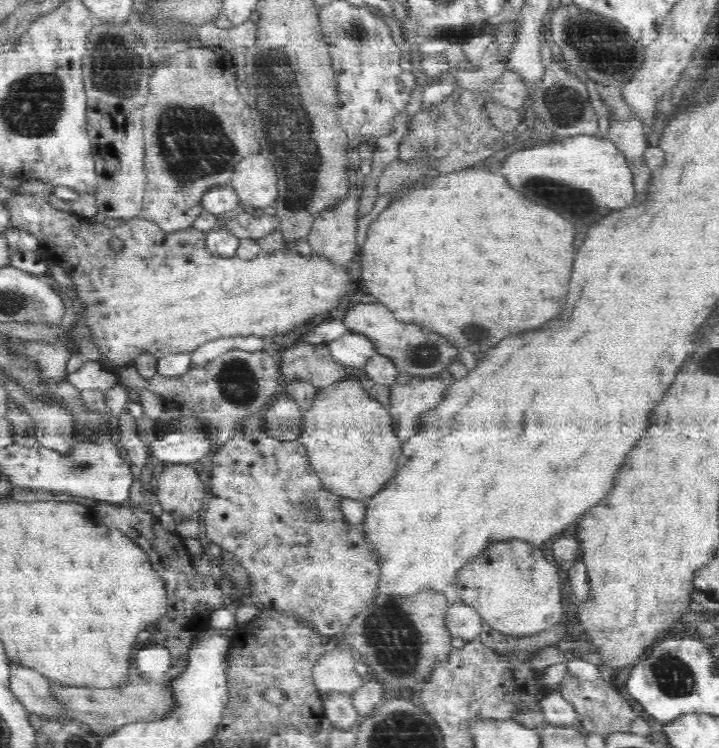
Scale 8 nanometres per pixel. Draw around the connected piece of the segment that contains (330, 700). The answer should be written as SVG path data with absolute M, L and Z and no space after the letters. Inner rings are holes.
M330 690L323 694L324 717L336 728L355 728L360 716L353 708L352 692Z

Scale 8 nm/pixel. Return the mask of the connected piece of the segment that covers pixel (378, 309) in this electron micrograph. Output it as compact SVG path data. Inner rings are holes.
M355 304L340 314L348 332L366 337L376 353L387 356L399 371L407 371L414 377L426 377L438 374L447 368L456 358L456 348L450 346L440 334L432 334L416 324L400 322L384 304Z

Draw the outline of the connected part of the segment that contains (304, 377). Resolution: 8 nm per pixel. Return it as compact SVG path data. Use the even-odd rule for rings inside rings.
M302 341L288 346L282 351L279 368L281 372L280 381L285 386L298 381L306 381L319 390L335 382L356 381L370 398L378 401L380 404L384 404L384 406L388 406L388 387L374 382L363 370L357 371L338 364L332 359L330 351L326 349L324 344L318 345Z

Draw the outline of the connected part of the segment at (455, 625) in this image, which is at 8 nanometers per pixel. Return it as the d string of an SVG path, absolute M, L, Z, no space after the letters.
M462 601L454 602L445 616L447 632L452 637L459 636L464 641L474 639L481 632L481 622L478 611Z

